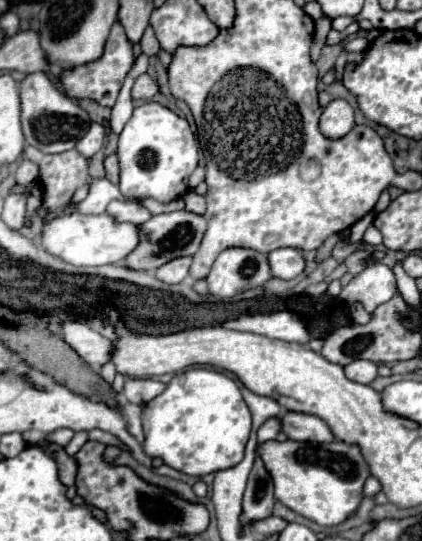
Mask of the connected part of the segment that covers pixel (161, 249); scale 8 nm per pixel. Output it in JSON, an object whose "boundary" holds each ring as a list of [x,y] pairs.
{"boundary":[[[188,210],[170,212],[170,214],[158,214],[148,220],[148,224],[140,224],[140,242],[138,246],[124,258],[124,266],[130,270],[156,270],[158,266],[164,266],[166,262],[182,256],[194,256],[202,236],[206,232],[206,220],[198,214],[192,214]]]}

